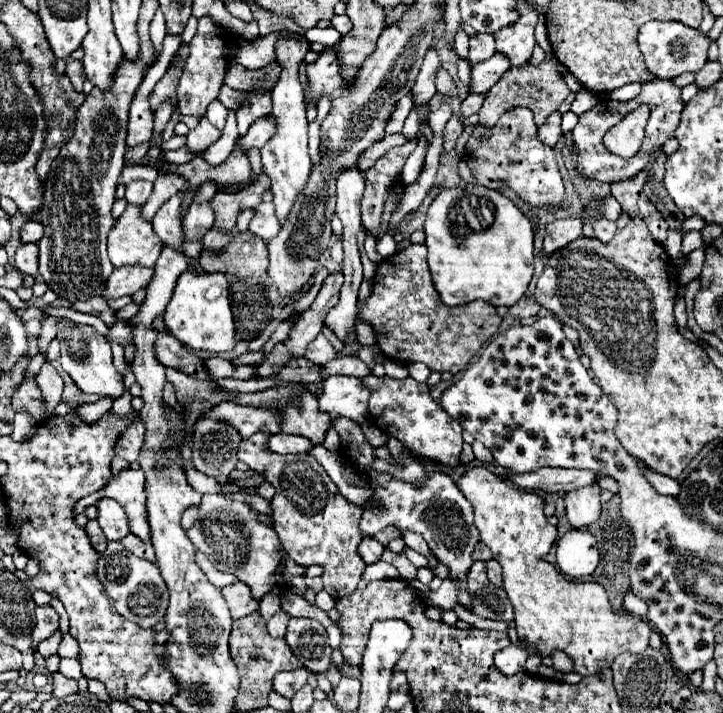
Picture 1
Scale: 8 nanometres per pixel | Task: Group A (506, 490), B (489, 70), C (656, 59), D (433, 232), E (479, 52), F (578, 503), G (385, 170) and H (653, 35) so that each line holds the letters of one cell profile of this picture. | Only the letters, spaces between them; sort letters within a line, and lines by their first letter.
A
B
C H
D
E
F
G

